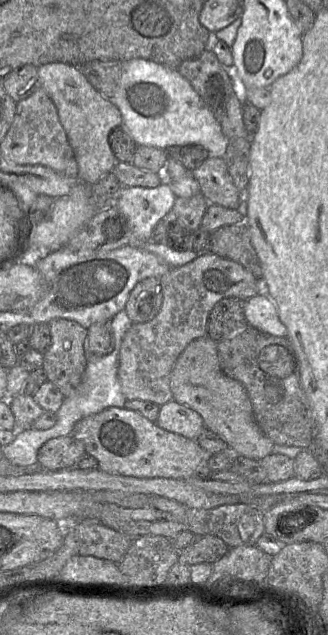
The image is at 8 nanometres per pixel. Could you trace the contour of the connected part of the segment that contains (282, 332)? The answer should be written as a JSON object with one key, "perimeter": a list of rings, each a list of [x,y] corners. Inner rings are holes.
{"perimeter":[[[256,295],[245,303],[245,316],[249,326],[269,335],[287,337],[286,326],[280,321],[274,302],[264,295]]]}

